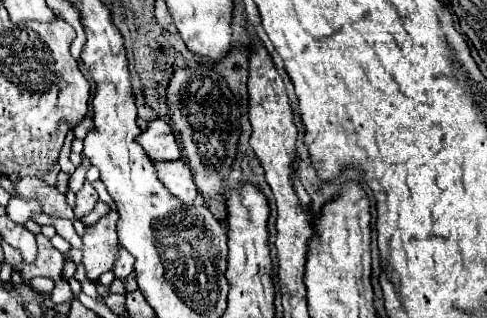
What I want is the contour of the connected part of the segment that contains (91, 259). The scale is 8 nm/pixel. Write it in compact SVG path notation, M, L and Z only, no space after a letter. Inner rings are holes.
M110 211L96 225L86 227L86 235L82 237L84 241L82 263L90 279L98 279L104 271L110 271L114 265L116 245L118 245L116 221L118 221L118 213Z

